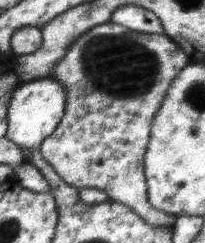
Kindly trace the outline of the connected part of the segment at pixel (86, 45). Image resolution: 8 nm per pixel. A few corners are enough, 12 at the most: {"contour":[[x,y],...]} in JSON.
{"contour":[[111,22],[46,76],[67,112],[40,142],[71,186],[155,227],[151,123],[189,58]]}

